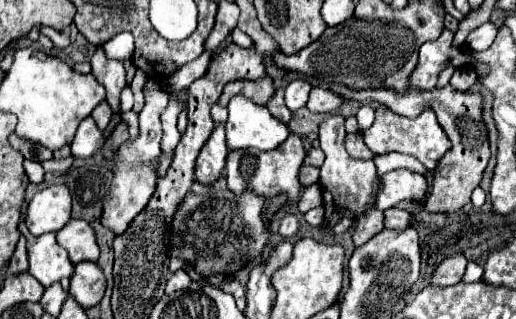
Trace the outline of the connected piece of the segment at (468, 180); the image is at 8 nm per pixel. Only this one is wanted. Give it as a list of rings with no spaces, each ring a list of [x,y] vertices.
[[[311,82],[313,86],[325,86],[331,88],[333,92],[341,94],[343,98],[353,98],[359,102],[369,102],[369,100],[377,100],[381,104],[385,104],[389,110],[401,114],[401,116],[409,116],[415,118],[419,116],[423,110],[435,110],[437,112],[437,120],[443,126],[447,138],[451,140],[451,148],[447,150],[447,154],[439,160],[435,174],[433,174],[433,184],[431,184],[431,192],[427,194],[425,202],[421,204],[429,214],[453,214],[457,210],[461,210],[465,204],[471,202],[471,192],[479,186],[483,170],[489,162],[489,140],[487,140],[487,130],[485,124],[481,122],[481,94],[477,92],[457,92],[451,86],[445,88],[435,88],[435,90],[407,90],[405,94],[397,94],[393,90],[349,90],[345,86],[329,86],[325,82]]]

